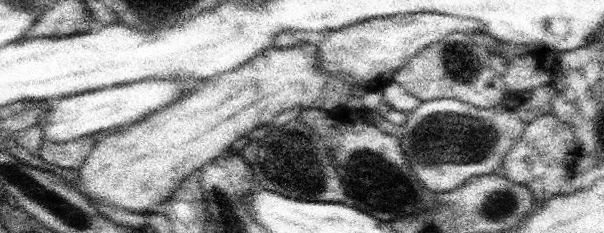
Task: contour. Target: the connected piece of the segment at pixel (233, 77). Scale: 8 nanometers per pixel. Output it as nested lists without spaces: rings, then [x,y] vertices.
[[[304,42],[286,50],[270,48],[268,52],[262,52],[262,56],[250,60],[250,64],[244,64],[234,72],[224,72],[222,76],[206,80],[196,94],[184,98],[172,108],[166,108],[142,120],[140,124],[126,128],[124,132],[98,138],[84,164],[76,168],[78,178],[74,184],[94,204],[122,208],[130,214],[150,214],[152,208],[168,202],[170,196],[174,196],[176,188],[180,188],[180,184],[194,170],[200,170],[204,164],[210,164],[214,158],[220,158],[240,136],[248,136],[252,130],[268,126],[272,118],[280,112],[294,106],[302,106],[308,110],[320,108],[326,112],[342,108],[352,98],[354,84],[344,78],[334,78],[320,72],[316,64],[316,44]]]

